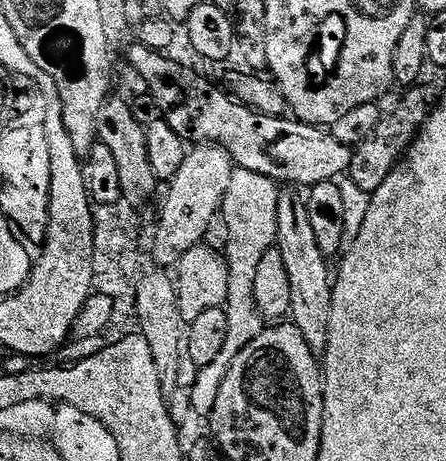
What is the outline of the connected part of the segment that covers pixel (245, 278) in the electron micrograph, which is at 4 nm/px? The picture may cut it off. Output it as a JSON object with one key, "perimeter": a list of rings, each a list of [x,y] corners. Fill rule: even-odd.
{"perimeter":[[[235,167],[232,182],[228,184],[228,194],[224,194],[220,220],[226,223],[226,248],[224,255],[230,271],[228,278],[228,298],[224,305],[228,314],[228,338],[220,355],[208,366],[197,369],[198,377],[194,385],[189,385],[191,406],[202,418],[209,417],[212,406],[216,406],[216,394],[220,394],[220,386],[224,382],[224,374],[232,366],[236,354],[252,342],[263,330],[264,317],[256,306],[254,287],[256,286],[256,270],[260,267],[260,258],[264,258],[267,250],[275,247],[278,238],[276,222],[276,201],[280,188],[271,176],[257,173],[256,170]]]}

